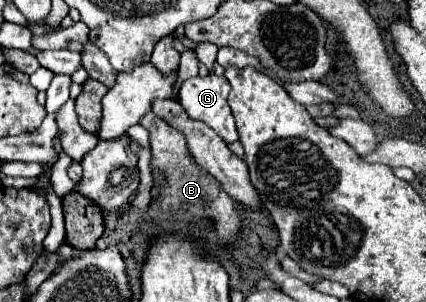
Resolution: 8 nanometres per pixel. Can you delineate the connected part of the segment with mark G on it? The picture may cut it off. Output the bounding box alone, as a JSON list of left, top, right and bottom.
[178,75,238,143]

